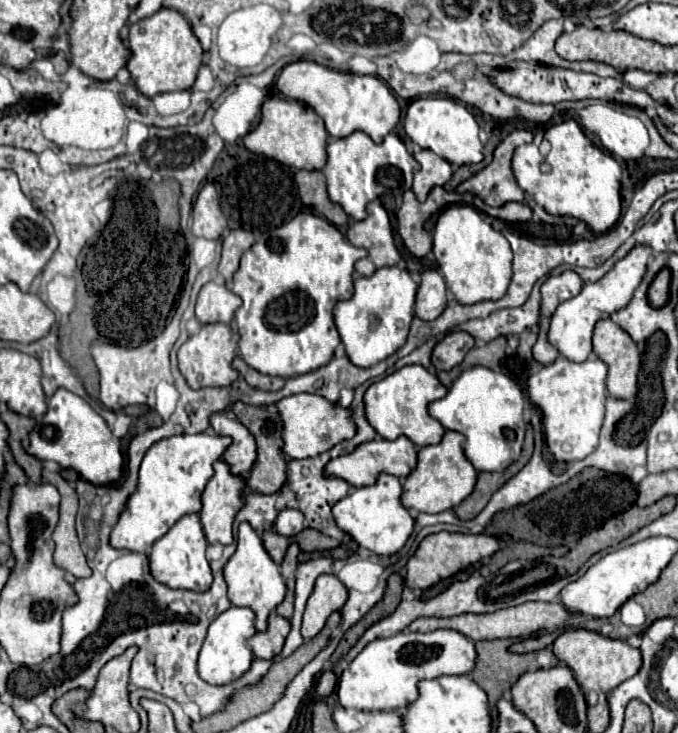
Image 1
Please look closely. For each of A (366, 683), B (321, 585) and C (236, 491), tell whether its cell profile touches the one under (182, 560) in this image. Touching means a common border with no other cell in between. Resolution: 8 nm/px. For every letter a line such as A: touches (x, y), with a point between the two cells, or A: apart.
A: apart
B: apart
C: touches (202, 529)

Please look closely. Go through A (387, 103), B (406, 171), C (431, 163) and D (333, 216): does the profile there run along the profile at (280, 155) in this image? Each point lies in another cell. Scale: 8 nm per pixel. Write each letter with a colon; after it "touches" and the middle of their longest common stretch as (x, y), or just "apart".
A: touches (313, 110)
B: touches (326, 153)
C: apart
D: touches (311, 170)

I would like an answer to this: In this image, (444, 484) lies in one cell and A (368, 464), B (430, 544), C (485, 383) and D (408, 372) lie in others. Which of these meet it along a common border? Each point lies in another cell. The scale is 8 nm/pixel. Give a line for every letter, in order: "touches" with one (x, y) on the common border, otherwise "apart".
A: touches (414, 465)
B: apart
C: touches (463, 449)
D: touches (436, 442)

